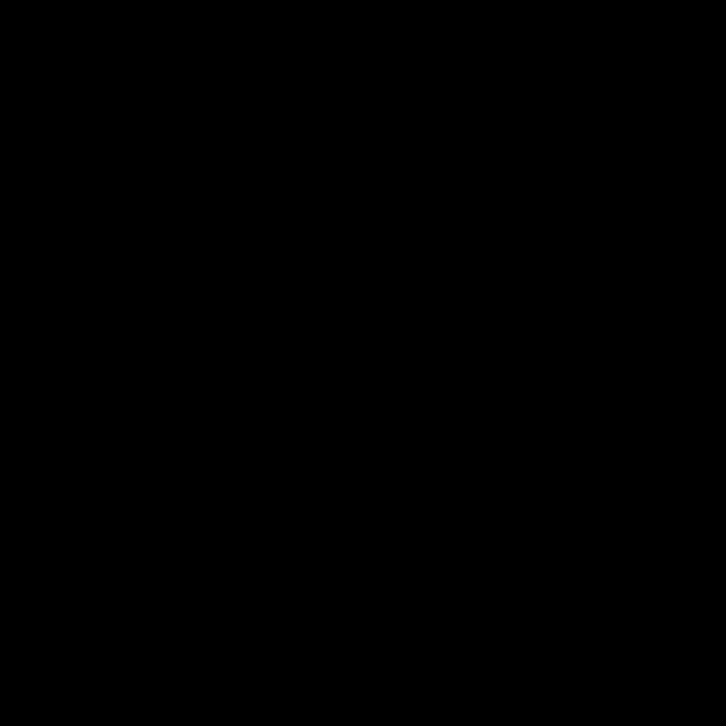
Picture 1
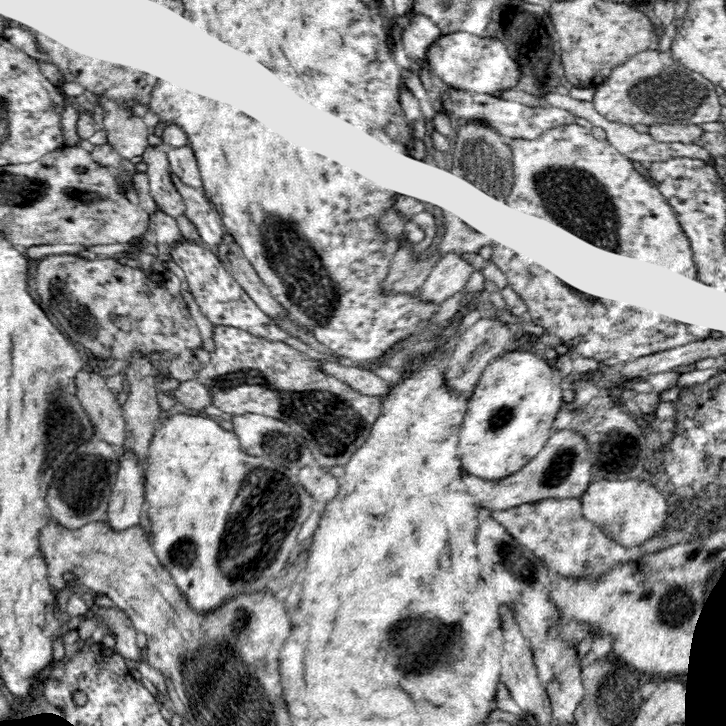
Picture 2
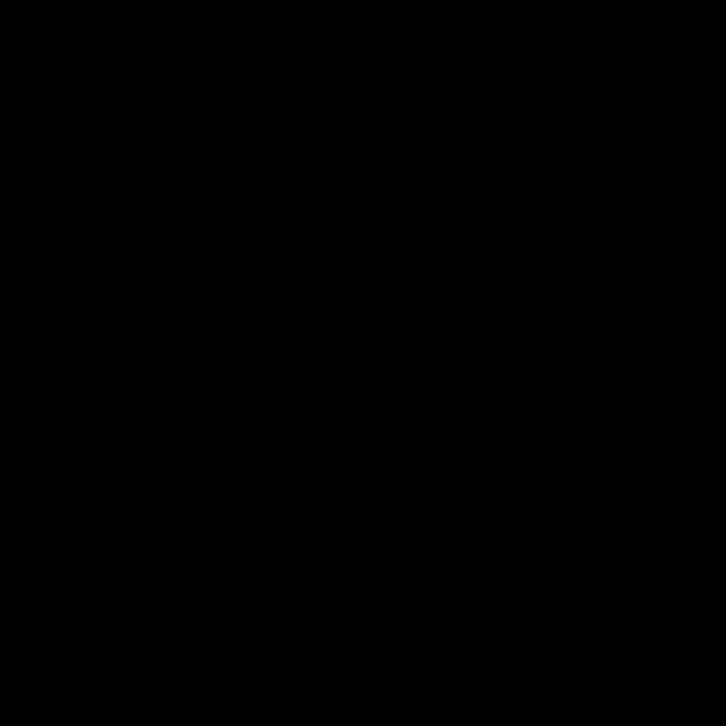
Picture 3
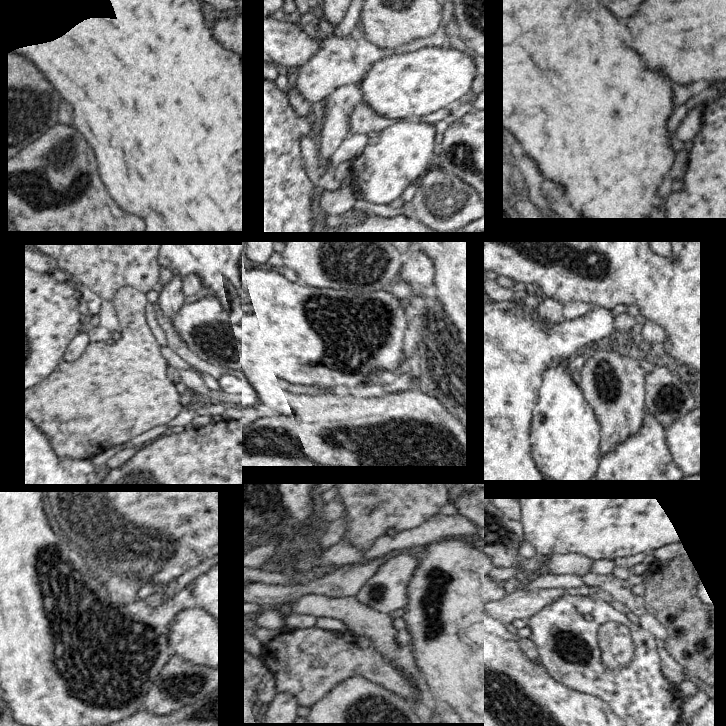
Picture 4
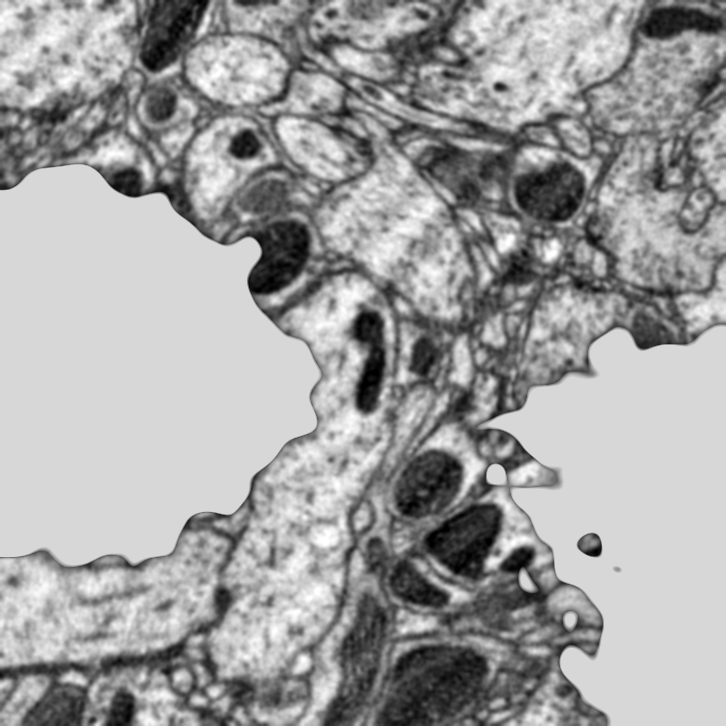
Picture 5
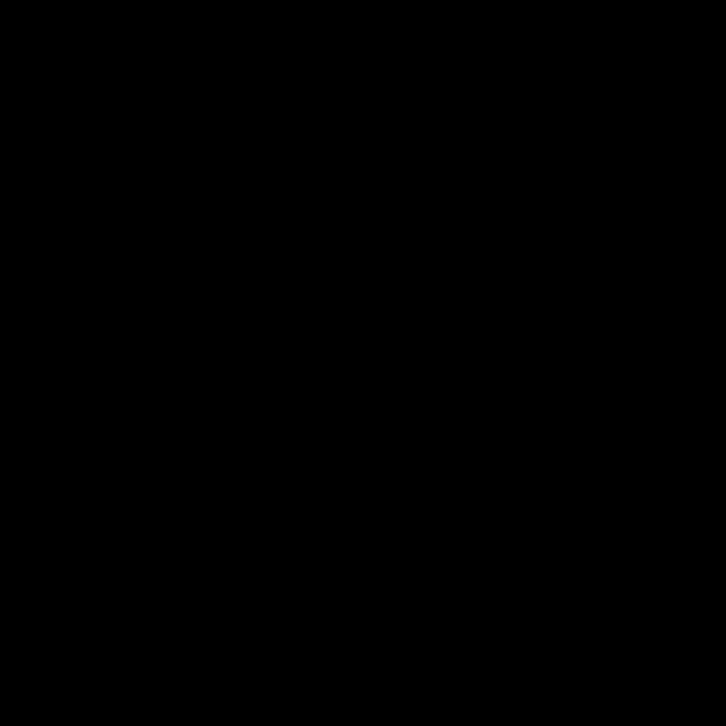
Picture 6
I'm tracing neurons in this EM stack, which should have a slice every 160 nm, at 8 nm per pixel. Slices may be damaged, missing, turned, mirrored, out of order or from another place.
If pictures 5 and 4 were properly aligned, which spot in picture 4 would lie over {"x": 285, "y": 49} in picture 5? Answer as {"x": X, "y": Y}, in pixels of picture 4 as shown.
{"x": 373, "y": 66}

